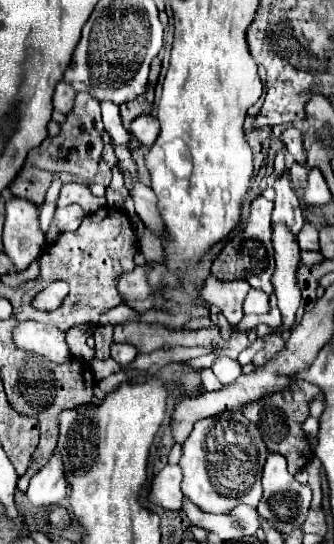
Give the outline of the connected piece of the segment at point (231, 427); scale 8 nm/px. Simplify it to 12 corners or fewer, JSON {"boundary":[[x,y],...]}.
{"boundary":[[242,412],[194,424],[182,494],[204,512],[262,498],[266,446]]}

